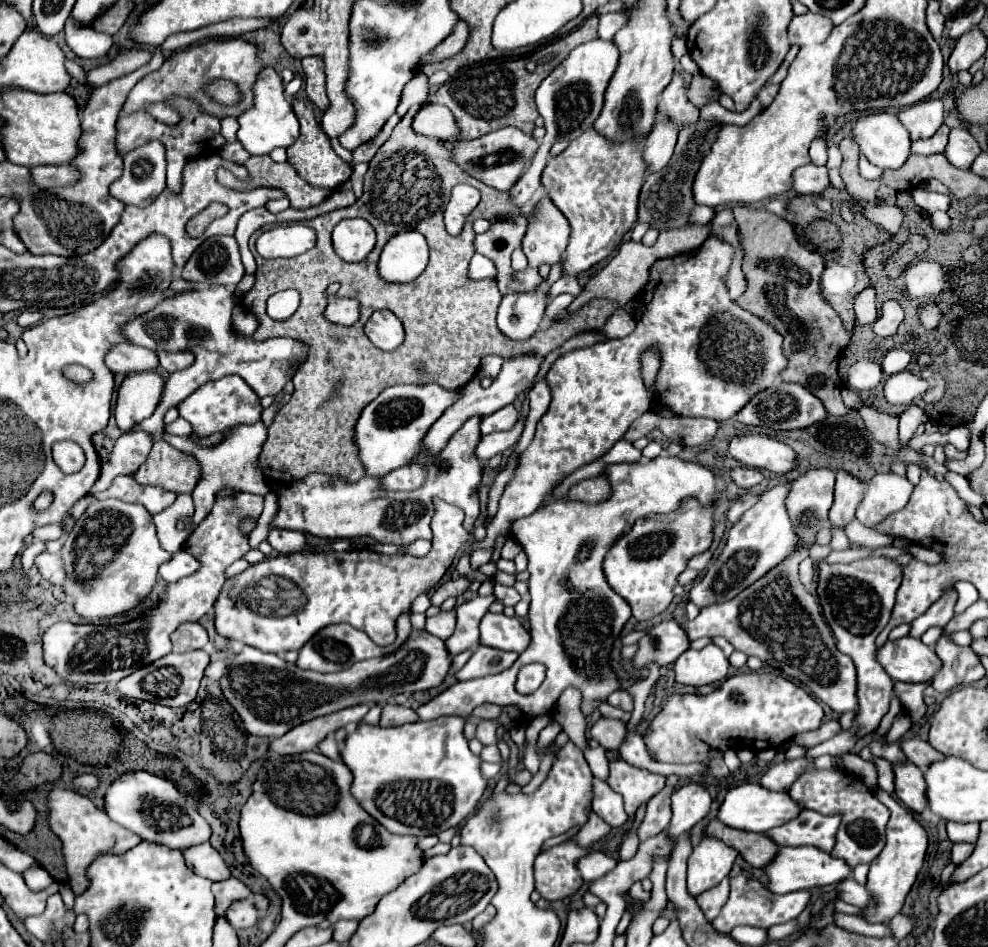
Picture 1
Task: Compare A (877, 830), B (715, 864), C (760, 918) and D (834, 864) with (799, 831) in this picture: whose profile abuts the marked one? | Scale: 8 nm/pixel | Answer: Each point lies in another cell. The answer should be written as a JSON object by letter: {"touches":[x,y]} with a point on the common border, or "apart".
{"A":{"touches":[828,815]},"B":"apart","C":"apart","D":{"touches":[807,845]}}

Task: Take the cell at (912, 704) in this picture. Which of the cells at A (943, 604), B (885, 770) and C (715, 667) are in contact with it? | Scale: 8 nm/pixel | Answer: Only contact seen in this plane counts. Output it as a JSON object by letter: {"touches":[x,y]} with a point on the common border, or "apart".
{"A":"apart","B":"apart","C":"apart"}

